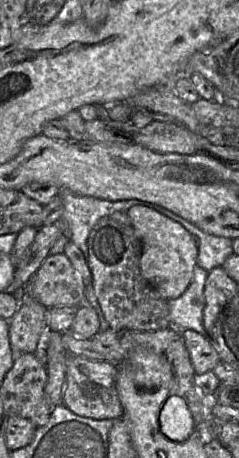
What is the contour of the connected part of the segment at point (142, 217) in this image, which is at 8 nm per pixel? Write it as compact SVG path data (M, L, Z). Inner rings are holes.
M135 205L127 215L142 244L140 268L143 278L167 301L180 297L189 287L197 265L198 245L183 225L158 211Z

